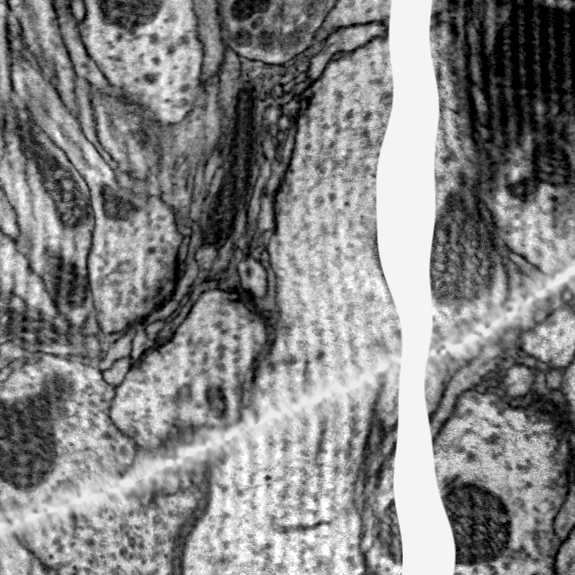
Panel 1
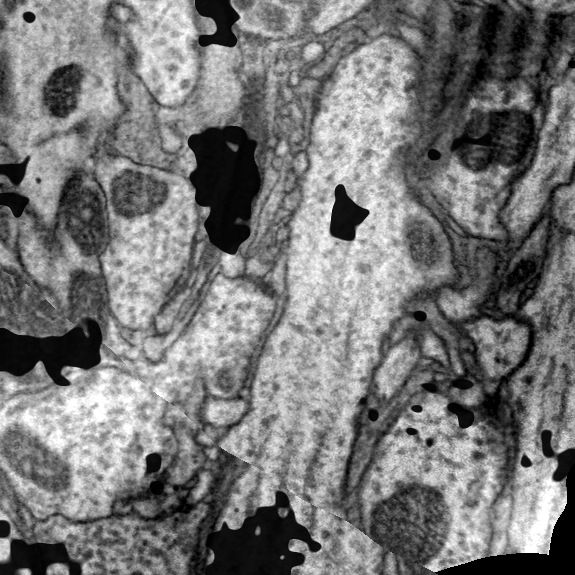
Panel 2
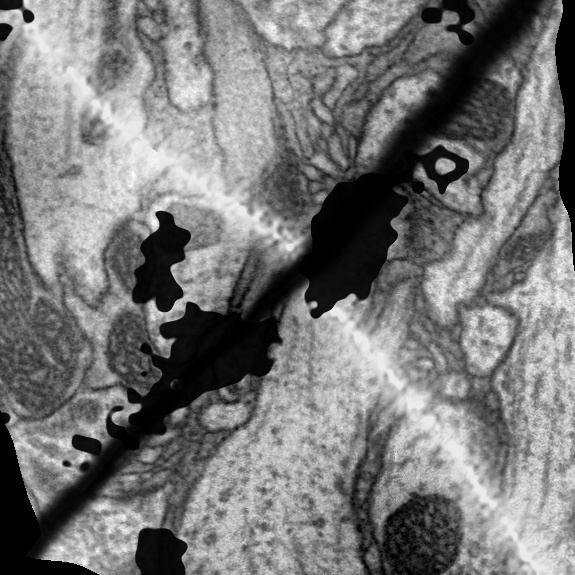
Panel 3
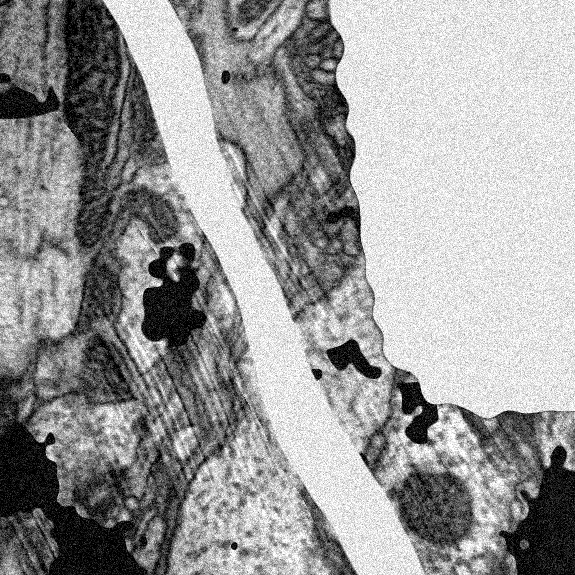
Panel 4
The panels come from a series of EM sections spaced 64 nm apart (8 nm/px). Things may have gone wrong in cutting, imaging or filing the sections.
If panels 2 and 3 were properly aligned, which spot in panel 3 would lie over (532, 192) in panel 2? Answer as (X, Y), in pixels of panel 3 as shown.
(519, 176)

